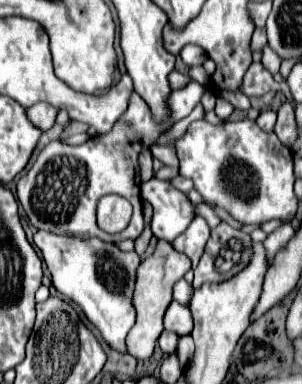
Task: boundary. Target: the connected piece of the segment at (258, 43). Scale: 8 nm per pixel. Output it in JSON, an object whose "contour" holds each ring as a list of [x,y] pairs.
{"contour":[[[257,28],[255,29],[252,38],[250,49],[252,52],[254,51],[262,51],[264,46],[268,43],[267,35],[265,28]]]}

